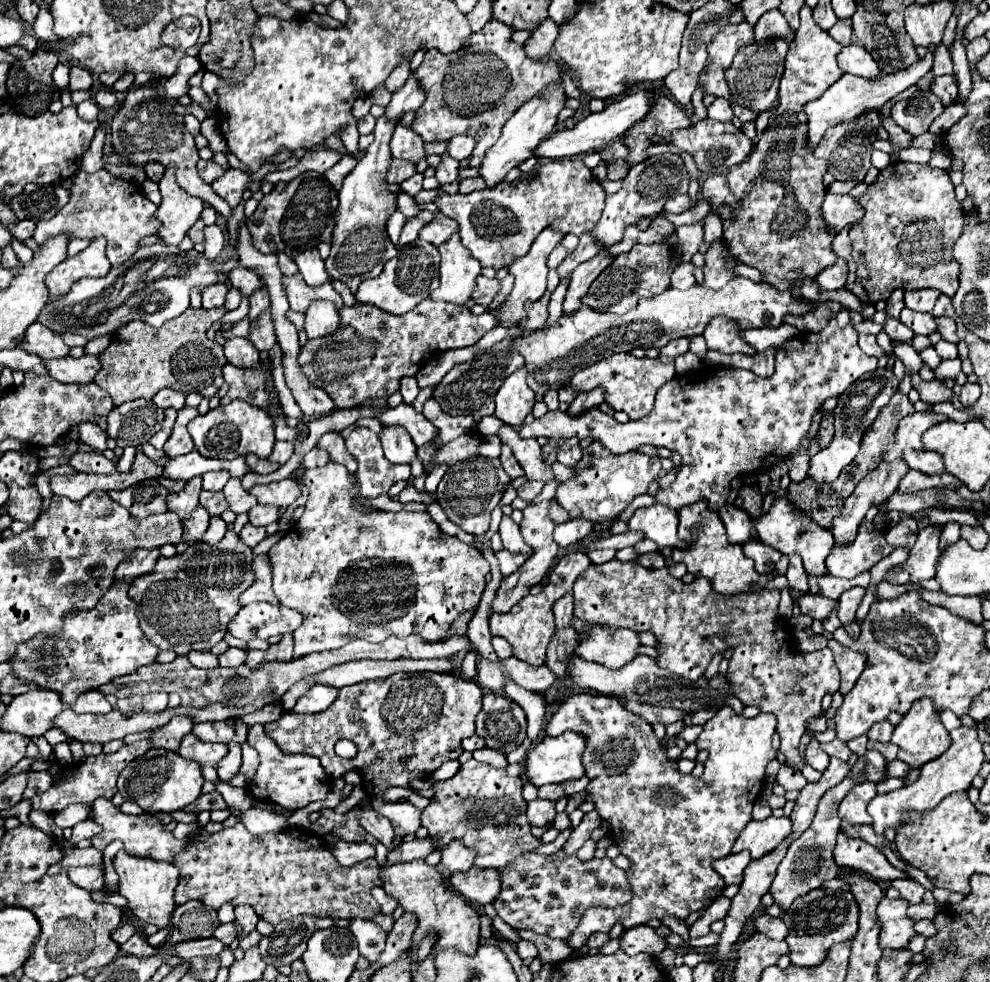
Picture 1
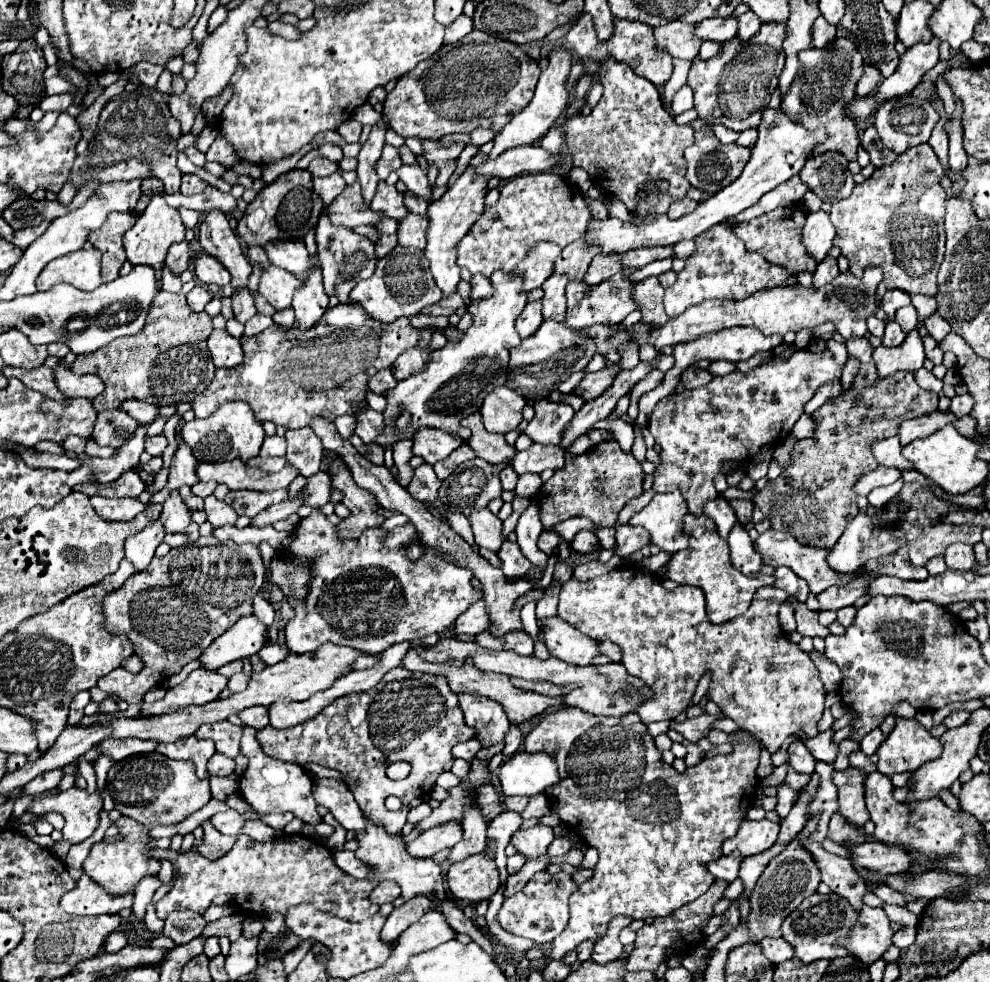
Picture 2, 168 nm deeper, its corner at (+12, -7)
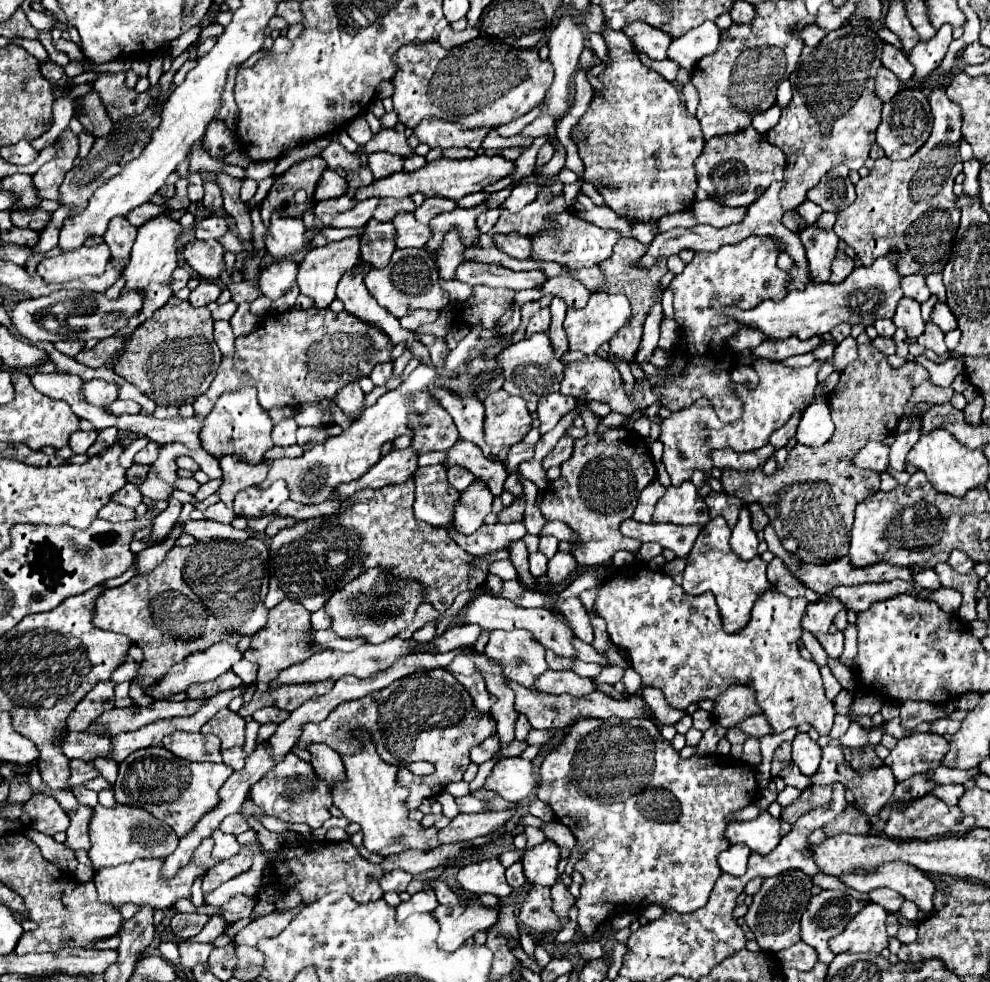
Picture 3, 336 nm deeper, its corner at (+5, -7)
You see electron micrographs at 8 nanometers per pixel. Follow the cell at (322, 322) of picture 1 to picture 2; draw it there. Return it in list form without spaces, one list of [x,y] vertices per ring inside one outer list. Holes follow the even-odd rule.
[[[314,266],[302,280],[302,288],[296,290],[294,294],[294,310],[296,310],[296,320],[300,324],[300,330],[312,328],[320,316],[328,308],[328,296],[322,288],[322,272],[318,266]]]

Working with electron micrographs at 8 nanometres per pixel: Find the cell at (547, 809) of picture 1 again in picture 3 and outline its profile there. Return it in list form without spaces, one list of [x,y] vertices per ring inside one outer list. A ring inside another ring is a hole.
[[[545,838],[541,844],[533,848],[525,848],[521,862],[523,862],[527,880],[531,884],[553,886],[553,882],[559,876],[557,872],[557,862],[561,858],[559,854],[561,854],[561,848],[551,838]]]

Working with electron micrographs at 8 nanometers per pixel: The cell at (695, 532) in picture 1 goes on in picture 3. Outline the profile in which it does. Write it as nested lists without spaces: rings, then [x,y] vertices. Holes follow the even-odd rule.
[[[713,518],[697,536],[693,550],[687,556],[687,566],[683,572],[683,590],[687,594],[703,594],[703,592],[713,592],[721,618],[723,618],[723,628],[725,632],[739,632],[745,628],[751,616],[751,608],[757,600],[759,594],[771,588],[765,570],[767,564],[761,558],[755,558],[751,562],[741,560],[731,548],[729,548],[729,536],[731,530],[727,528],[723,518]]]

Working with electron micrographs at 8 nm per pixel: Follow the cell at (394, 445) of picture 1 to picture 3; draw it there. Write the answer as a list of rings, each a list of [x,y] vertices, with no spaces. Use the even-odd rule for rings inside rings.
[[[353,382],[353,384],[347,384],[345,388],[341,388],[341,390],[337,392],[335,402],[337,402],[337,406],[339,406],[347,416],[355,418],[355,416],[363,410],[363,406],[365,406],[365,394],[363,394],[363,390],[359,388],[359,384]]]

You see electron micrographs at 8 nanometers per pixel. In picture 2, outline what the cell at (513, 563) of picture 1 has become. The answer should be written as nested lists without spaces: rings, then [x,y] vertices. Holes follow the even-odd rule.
[[[506,540],[502,544],[502,548],[498,550],[498,556],[502,560],[502,572],[508,578],[524,578],[532,568],[532,562],[528,558],[524,558],[524,554],[520,552],[520,546],[516,542]]]

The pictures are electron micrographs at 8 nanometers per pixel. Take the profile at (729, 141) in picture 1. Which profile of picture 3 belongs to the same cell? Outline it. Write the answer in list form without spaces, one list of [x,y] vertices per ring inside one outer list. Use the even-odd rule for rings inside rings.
[[[747,128],[707,140],[701,156],[695,160],[695,168],[699,188],[703,188],[713,200],[729,206],[749,206],[757,198],[757,186],[767,188],[771,182],[783,178],[785,154],[781,148],[775,148],[765,134],[755,132],[755,128]]]

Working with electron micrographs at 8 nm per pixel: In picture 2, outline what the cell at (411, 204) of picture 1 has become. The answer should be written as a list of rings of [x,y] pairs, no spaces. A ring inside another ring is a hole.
[[[358,180],[350,186],[346,186],[344,192],[324,212],[328,214],[330,222],[334,222],[338,226],[348,226],[348,228],[354,228],[360,224],[374,224],[384,218],[382,214],[368,210],[368,206],[364,204],[364,198],[360,194]]]

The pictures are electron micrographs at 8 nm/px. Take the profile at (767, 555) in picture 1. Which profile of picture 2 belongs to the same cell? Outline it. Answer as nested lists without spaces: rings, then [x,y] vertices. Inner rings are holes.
[[[736,524],[728,534],[728,546],[730,546],[730,560],[742,574],[756,576],[760,572],[760,566],[764,562],[760,554],[754,550],[754,542],[742,524]]]

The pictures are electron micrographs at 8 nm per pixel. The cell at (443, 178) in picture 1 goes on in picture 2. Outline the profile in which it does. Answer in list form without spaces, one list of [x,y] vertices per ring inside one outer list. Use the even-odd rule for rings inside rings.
[[[422,140],[424,158],[436,166],[444,166],[448,160],[456,160],[460,156],[460,152],[464,150],[464,146],[466,144],[462,144],[462,142],[442,144],[440,140]]]

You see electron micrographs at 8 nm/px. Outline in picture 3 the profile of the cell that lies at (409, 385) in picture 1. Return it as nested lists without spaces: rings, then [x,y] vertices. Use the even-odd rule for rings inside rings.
[[[387,362],[387,364],[377,364],[369,378],[373,380],[375,386],[385,386],[391,380],[391,376],[393,376],[393,364]]]

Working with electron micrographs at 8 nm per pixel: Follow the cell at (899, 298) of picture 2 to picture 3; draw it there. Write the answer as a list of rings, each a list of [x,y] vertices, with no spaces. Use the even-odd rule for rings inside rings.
[[[907,276],[901,280],[901,290],[903,290],[903,296],[907,298],[913,298],[917,302],[925,302],[931,294],[925,286],[925,278],[923,276]]]

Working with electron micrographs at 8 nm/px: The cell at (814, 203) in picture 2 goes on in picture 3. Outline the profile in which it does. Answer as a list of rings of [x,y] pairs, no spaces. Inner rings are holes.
[[[805,200],[805,202],[797,208],[797,212],[799,212],[799,216],[801,216],[807,224],[815,224],[817,218],[823,214],[823,210],[821,210],[815,202],[811,202],[811,200]]]

